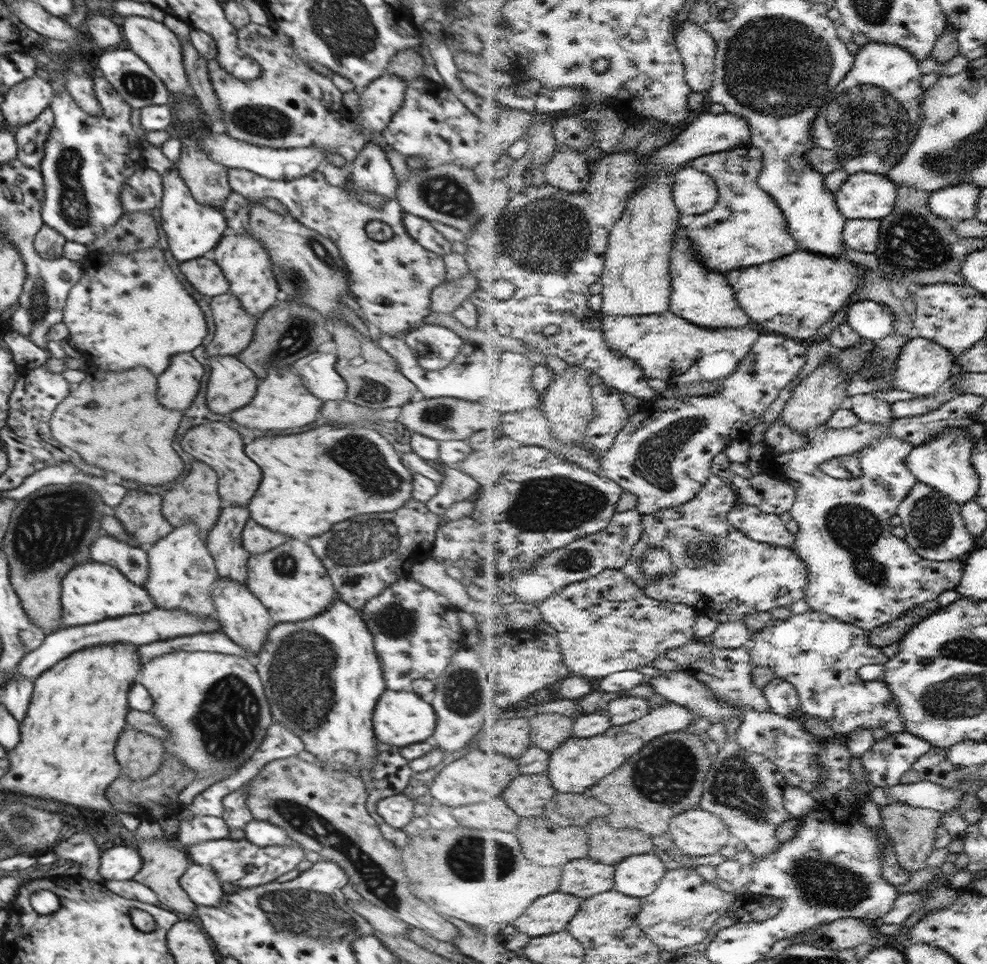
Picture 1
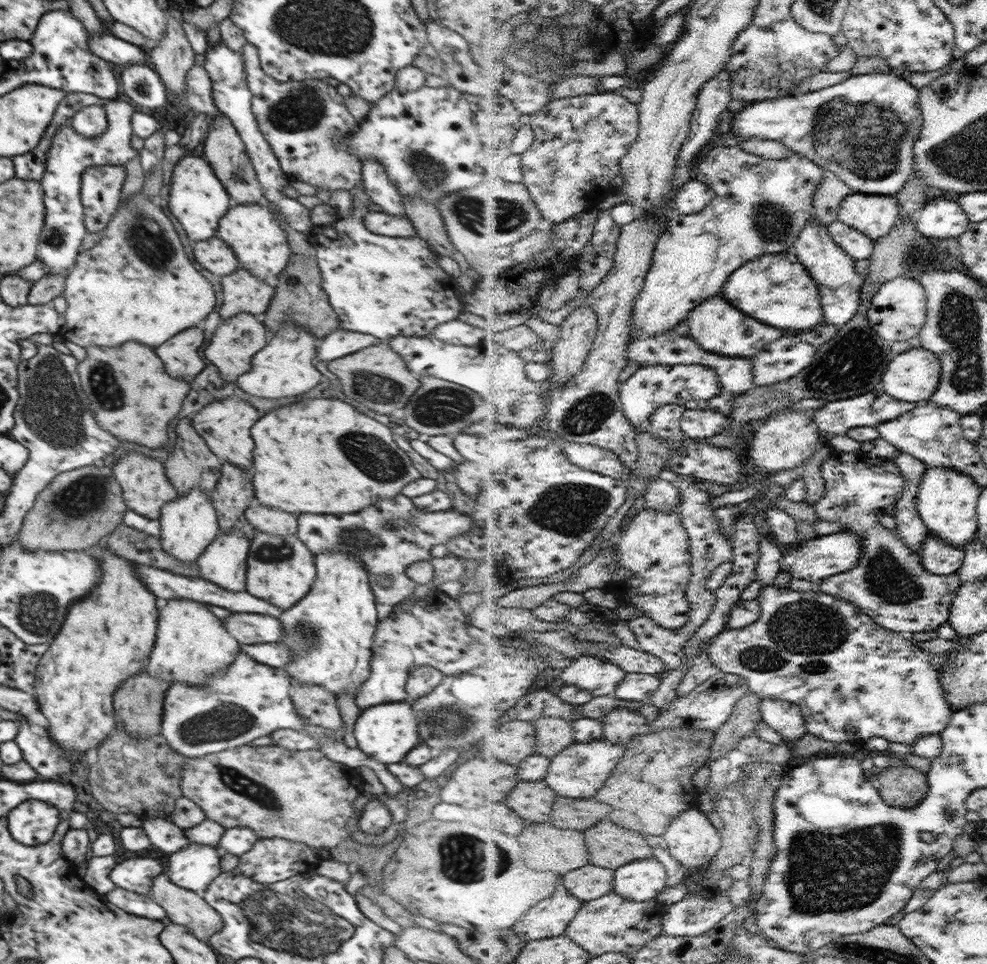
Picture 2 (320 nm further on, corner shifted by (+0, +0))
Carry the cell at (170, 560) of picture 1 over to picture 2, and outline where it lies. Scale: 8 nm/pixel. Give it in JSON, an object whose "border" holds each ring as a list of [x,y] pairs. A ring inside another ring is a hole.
{"border":[[[199,487],[190,488],[183,496],[179,495],[171,502],[163,504],[158,519],[159,540],[161,548],[169,556],[181,562],[193,562],[216,537],[219,533],[217,515],[211,504],[209,495]]]}

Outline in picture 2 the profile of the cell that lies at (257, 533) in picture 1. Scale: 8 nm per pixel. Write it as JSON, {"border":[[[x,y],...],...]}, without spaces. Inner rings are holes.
{"border":[[[257,503],[249,504],[244,511],[244,518],[247,524],[262,533],[269,533],[275,536],[295,535],[297,530],[296,518],[283,510],[263,508]]]}

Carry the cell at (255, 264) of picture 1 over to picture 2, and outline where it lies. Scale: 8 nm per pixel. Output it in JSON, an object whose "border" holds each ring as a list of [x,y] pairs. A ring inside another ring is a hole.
{"border":[[[247,203],[229,206],[227,212],[219,219],[216,236],[235,253],[237,260],[240,262],[239,267],[251,271],[252,275],[264,281],[269,280],[271,276],[279,276],[292,259],[286,232],[281,228],[270,208],[263,204]]]}

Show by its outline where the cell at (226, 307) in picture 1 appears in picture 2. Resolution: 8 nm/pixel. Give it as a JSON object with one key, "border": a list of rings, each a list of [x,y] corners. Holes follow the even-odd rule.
{"border":[[[243,267],[220,277],[220,285],[222,302],[218,313],[222,320],[240,312],[260,317],[265,314],[274,295],[273,287]]]}

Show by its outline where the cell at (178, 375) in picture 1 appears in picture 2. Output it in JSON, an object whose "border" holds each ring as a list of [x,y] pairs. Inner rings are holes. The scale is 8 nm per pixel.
{"border":[[[195,326],[186,328],[187,332],[178,332],[179,336],[167,339],[153,350],[161,358],[165,372],[171,378],[183,378],[191,382],[193,376],[199,375],[204,366],[197,350],[203,344],[203,328]]]}

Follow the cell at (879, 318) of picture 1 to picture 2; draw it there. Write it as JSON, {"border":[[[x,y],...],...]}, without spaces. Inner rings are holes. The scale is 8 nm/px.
{"border":[[[899,277],[890,280],[879,289],[869,305],[868,317],[873,331],[889,344],[899,340],[911,340],[920,336],[927,320],[927,293],[919,279]]]}

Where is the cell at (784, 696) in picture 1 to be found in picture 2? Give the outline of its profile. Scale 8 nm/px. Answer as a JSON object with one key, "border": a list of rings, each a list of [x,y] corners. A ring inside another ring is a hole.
{"border":[[[765,698],[761,701],[762,719],[770,724],[786,742],[795,742],[808,732],[807,721],[798,704],[787,700]]]}

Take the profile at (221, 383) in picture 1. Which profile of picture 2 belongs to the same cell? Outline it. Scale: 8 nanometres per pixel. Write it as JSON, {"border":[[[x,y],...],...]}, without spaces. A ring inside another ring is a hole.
{"border":[[[240,312],[222,320],[216,326],[209,340],[209,345],[204,350],[204,356],[216,366],[221,380],[231,384],[231,382],[236,382],[239,376],[249,372],[251,357],[265,346],[267,339],[266,327],[260,321],[260,317]]]}

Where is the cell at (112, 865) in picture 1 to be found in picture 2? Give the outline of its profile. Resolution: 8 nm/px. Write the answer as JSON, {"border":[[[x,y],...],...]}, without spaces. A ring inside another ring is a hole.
{"border":[[[131,858],[115,865],[108,878],[123,890],[135,890],[137,894],[147,894],[151,880],[161,872],[161,864],[151,858]]]}

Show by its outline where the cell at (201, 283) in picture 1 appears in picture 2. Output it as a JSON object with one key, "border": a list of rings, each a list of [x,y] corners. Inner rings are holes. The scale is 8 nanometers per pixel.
{"border":[[[217,236],[193,242],[192,253],[195,262],[215,276],[228,275],[240,266],[235,253]]]}

